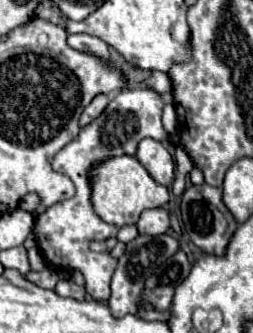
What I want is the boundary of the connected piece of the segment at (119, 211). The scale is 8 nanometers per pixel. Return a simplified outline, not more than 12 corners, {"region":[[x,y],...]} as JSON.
{"region":[[131,155],[89,169],[93,211],[117,227],[169,201]]}

